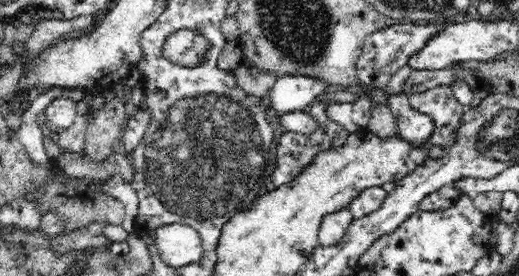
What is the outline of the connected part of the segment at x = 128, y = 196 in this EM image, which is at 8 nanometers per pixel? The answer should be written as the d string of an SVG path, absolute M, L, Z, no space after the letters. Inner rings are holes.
M114 172L114 175L107 179L102 185L103 193L110 198L114 198L120 203L123 203L125 208L125 219L122 222L123 228L129 234L135 232L135 220L138 216L138 207L140 200L136 190L132 184L127 183L119 172Z

